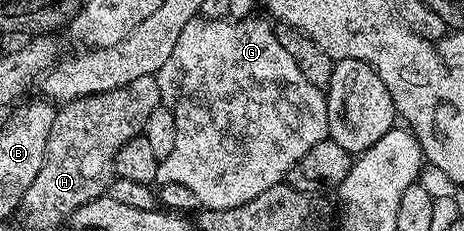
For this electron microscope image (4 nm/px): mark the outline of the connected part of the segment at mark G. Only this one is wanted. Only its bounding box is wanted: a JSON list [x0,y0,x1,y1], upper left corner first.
[154,16,328,210]

